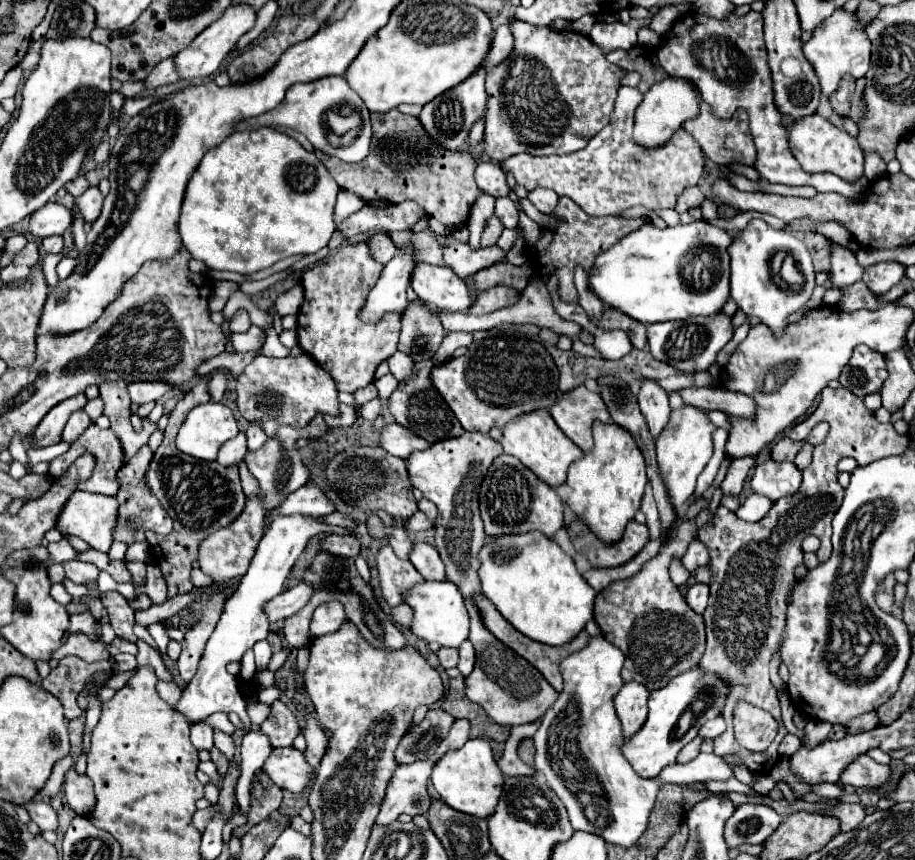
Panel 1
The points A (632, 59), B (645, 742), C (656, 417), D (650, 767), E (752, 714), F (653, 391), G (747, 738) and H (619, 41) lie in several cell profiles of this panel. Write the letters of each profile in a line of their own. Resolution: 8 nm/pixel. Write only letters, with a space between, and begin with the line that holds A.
A
B D
C F
E G
H

